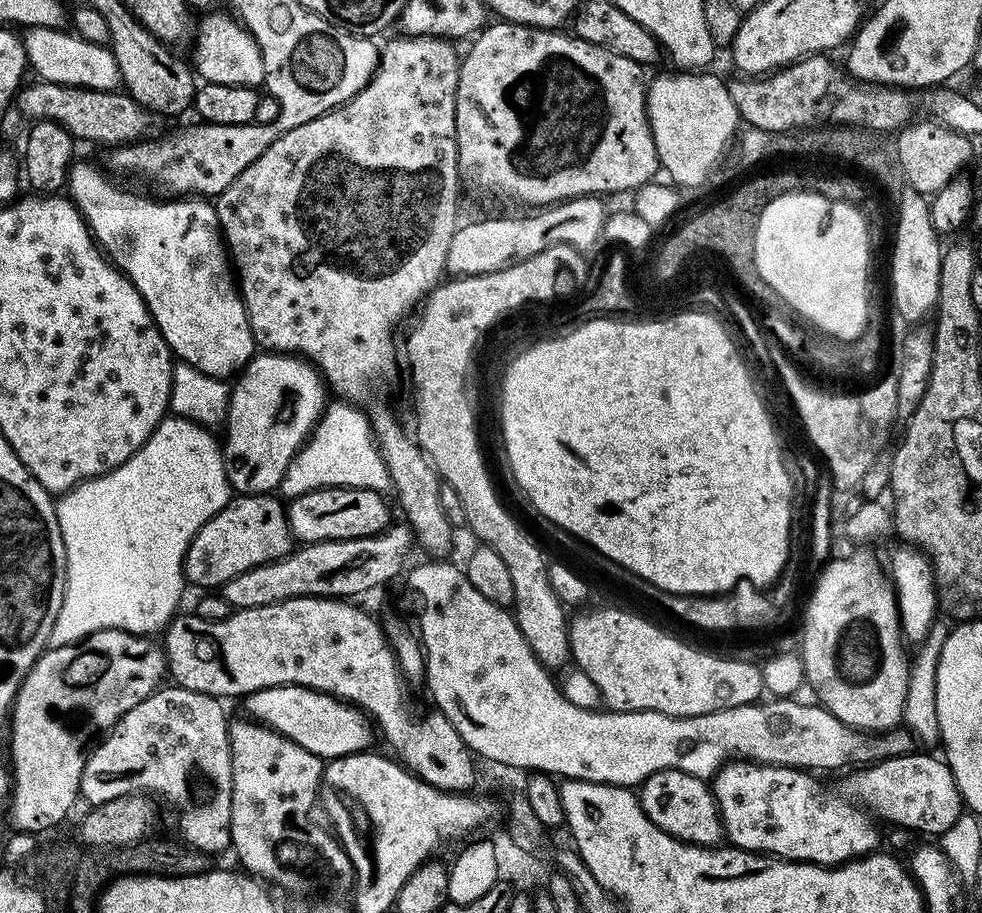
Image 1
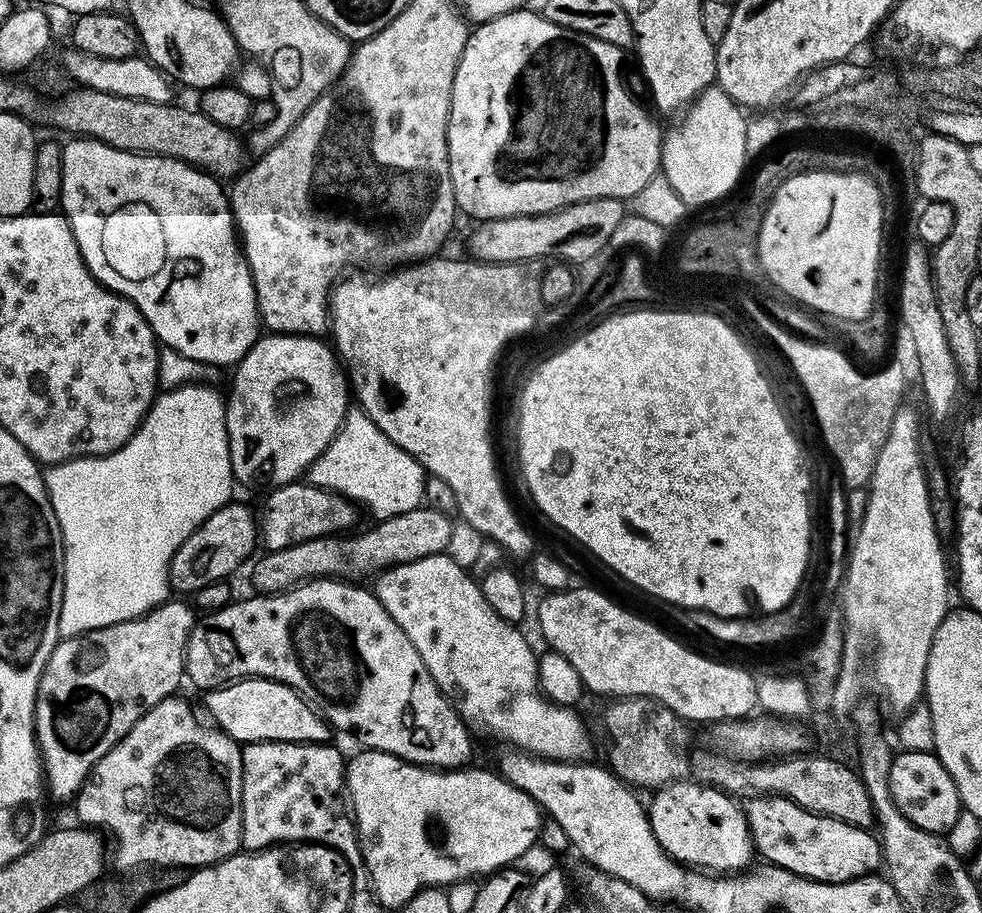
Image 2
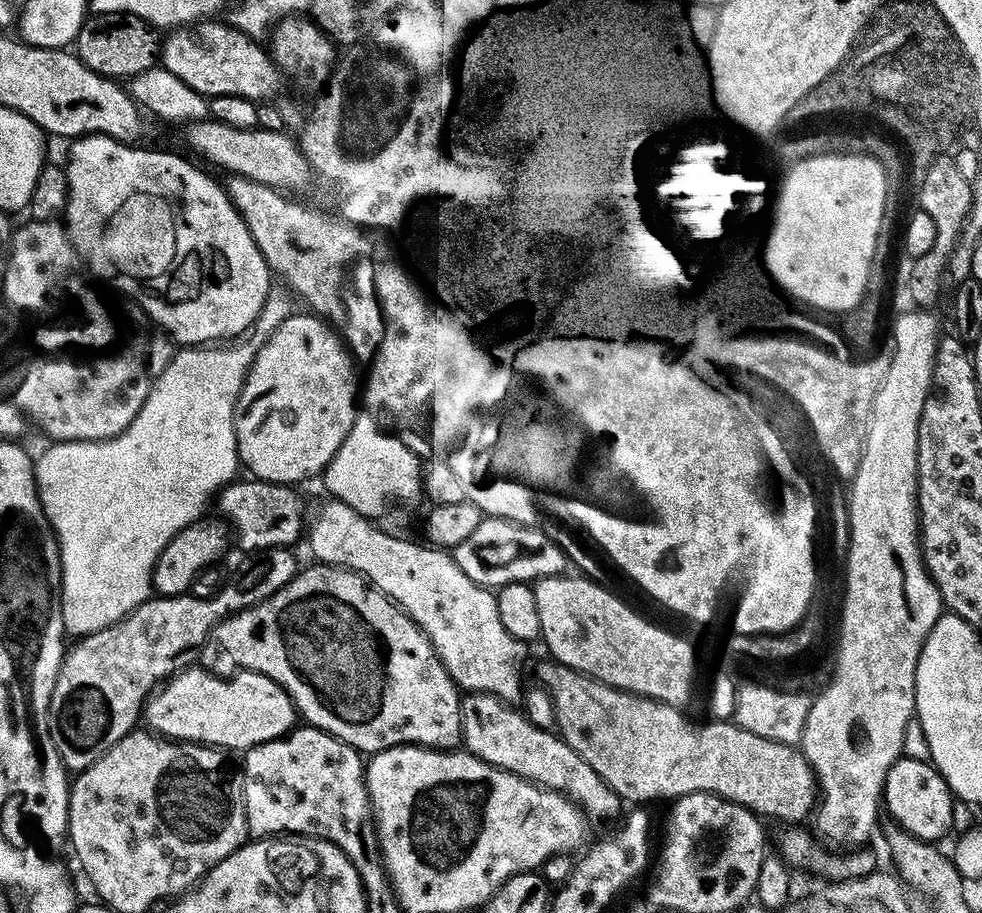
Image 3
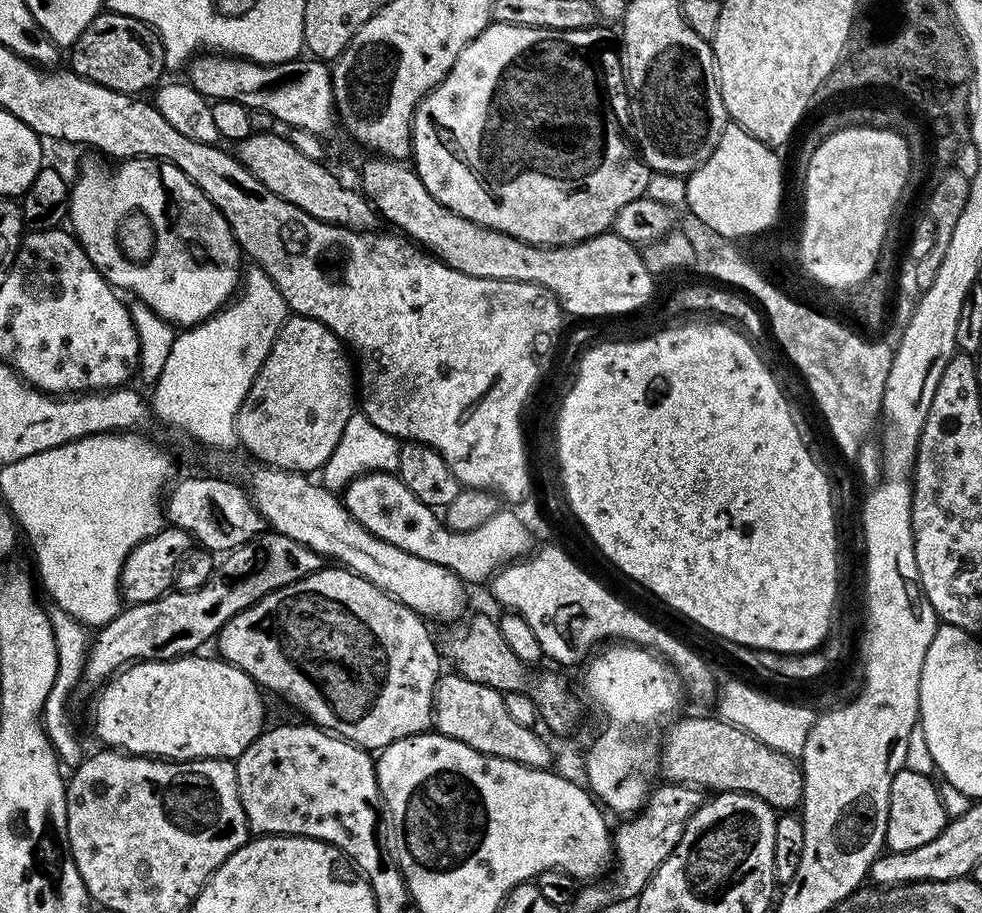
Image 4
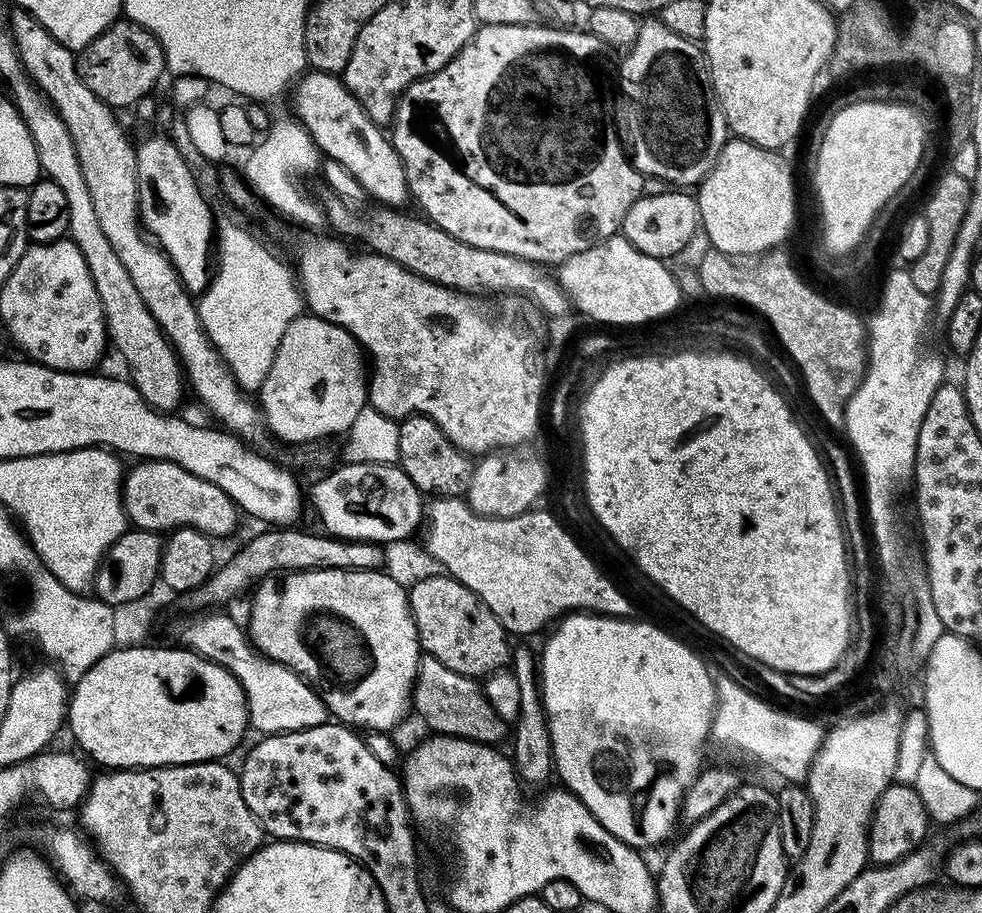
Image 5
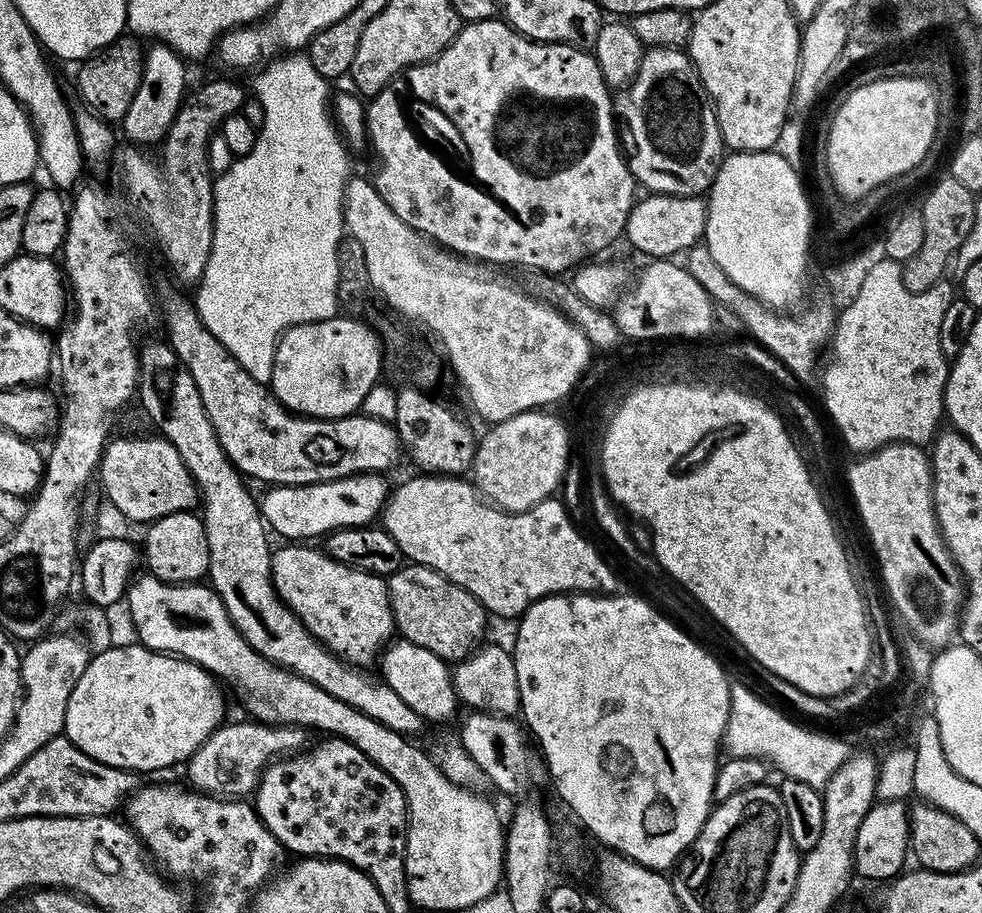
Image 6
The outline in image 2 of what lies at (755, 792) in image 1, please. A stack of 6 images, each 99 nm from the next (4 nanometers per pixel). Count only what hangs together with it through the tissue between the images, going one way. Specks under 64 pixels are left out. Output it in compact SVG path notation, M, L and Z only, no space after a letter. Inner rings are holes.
M901 751L893 759L890 770L890 794L902 810L902 814L914 826L918 826L927 832L946 834L958 822L962 811L958 786L954 786L954 778L942 766L935 751L931 752L905 752ZM753 796L743 801L742 807L752 835L753 849L759 855L761 852L767 863L790 870L795 876L841 884L859 876L873 875L881 867L879 839L867 828L856 828L853 824L847 824L845 820L835 820L829 816L813 816L802 806L787 800L785 796Z

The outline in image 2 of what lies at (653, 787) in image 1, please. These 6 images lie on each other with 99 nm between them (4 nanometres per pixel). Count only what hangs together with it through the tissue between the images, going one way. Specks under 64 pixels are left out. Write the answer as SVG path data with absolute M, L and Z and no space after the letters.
M675 780L651 793L652 805L649 803L646 811L654 838L668 856L690 868L709 874L736 874L747 869L753 863L754 849L743 807L719 788L690 781Z

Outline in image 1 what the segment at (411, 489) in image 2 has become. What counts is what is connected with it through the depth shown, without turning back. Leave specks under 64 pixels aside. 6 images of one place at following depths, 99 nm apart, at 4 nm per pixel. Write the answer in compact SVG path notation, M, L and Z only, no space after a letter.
M347 402L329 403L316 428L290 462L279 491L285 497L301 496L319 488L369 488L387 493L392 479L363 407Z

